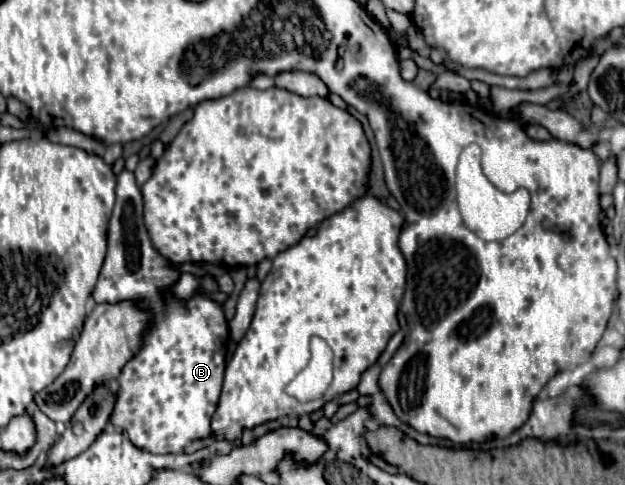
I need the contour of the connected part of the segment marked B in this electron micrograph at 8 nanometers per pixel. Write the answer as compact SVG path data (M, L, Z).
M122 171L118 175L116 185L116 205L108 225L108 253L104 265L100 269L98 283L92 291L96 303L116 303L116 301L134 301L138 309L150 311L150 321L142 333L142 343L138 353L124 365L118 375L120 389L116 391L116 405L110 417L110 423L120 427L128 439L148 453L182 453L186 443L194 439L206 439L210 433L210 419L216 411L222 377L226 367L226 351L228 351L228 321L224 317L222 303L210 299L206 293L194 293L190 299L180 301L170 293L174 283L178 281L180 271L172 267L172 263L162 257L150 243L150 237L142 219L142 193L136 185L134 173Z

